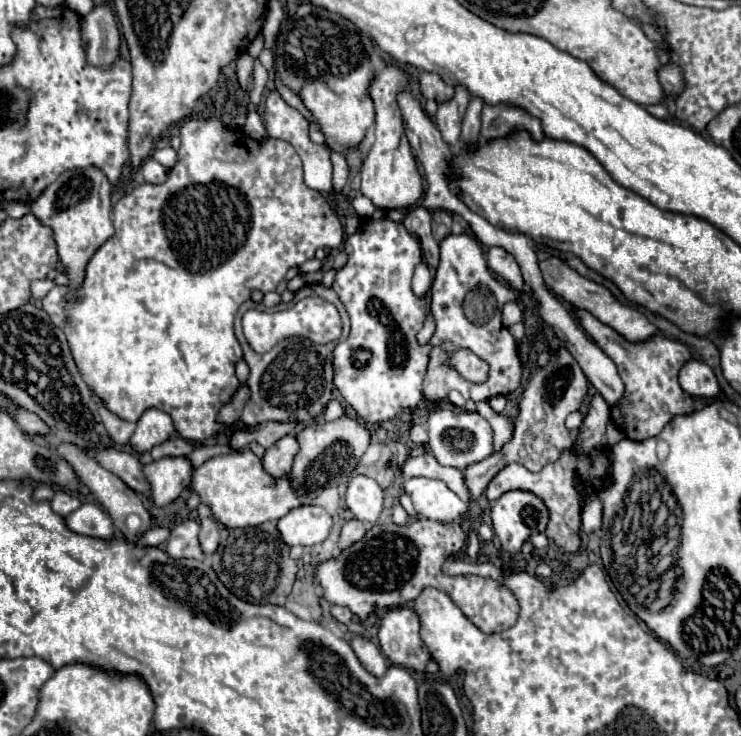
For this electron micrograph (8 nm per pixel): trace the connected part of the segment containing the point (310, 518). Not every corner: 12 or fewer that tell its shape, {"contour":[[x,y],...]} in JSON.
{"contour":[[300,506],[278,520],[288,546],[324,542],[332,516]]}

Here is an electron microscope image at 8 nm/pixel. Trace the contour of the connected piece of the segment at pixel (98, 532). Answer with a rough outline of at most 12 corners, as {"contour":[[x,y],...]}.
{"contour":[[96,504],[66,516],[70,530],[98,540],[114,538],[110,516]]}

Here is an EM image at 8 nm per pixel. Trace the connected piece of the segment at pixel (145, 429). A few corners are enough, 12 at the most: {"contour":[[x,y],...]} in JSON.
{"contour":[[148,408],[136,422],[130,444],[152,450],[174,434],[172,418]]}

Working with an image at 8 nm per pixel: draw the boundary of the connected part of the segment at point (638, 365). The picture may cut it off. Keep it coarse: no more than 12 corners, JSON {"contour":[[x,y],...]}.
{"contour":[[584,310],[588,336],[626,384],[618,428],[638,442],[694,412],[682,342],[628,342]]}

